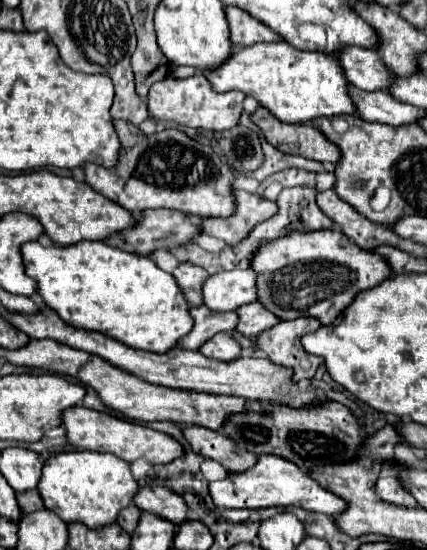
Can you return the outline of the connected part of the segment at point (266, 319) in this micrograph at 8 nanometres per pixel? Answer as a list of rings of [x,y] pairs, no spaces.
[[[254,302],[254,304],[246,304],[242,308],[236,310],[240,316],[240,324],[238,324],[238,332],[242,332],[248,338],[256,338],[258,334],[262,334],[264,330],[270,330],[272,326],[276,326],[280,320],[268,310],[264,308],[264,304]]]

